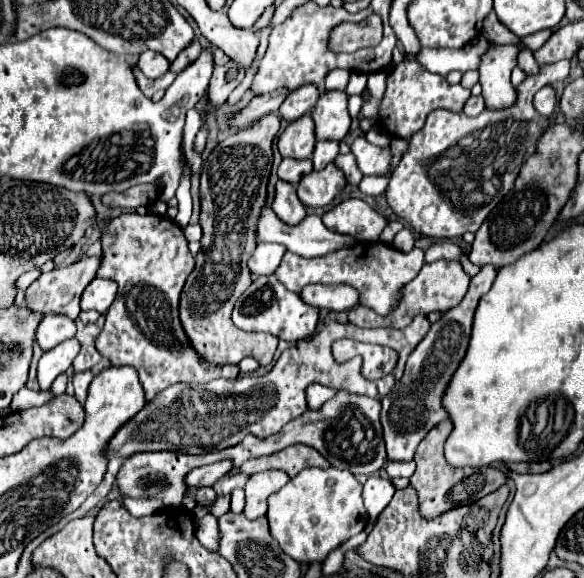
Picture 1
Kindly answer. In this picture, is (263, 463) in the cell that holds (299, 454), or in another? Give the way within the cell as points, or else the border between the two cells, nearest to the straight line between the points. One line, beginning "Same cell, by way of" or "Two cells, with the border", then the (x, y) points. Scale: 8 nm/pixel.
Same cell, by way of (282, 462)

